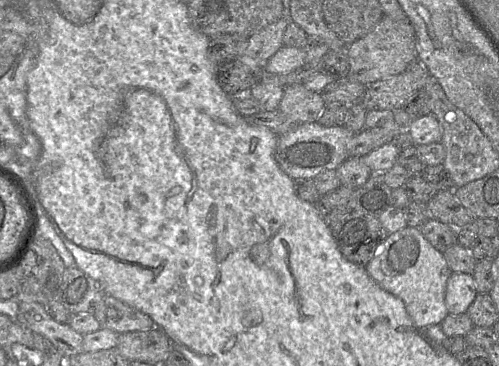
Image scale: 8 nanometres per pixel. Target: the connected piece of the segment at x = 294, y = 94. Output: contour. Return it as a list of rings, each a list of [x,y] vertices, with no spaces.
[[[291,84],[284,88],[277,110],[297,124],[317,122],[325,107],[318,92],[306,89],[303,84]]]

